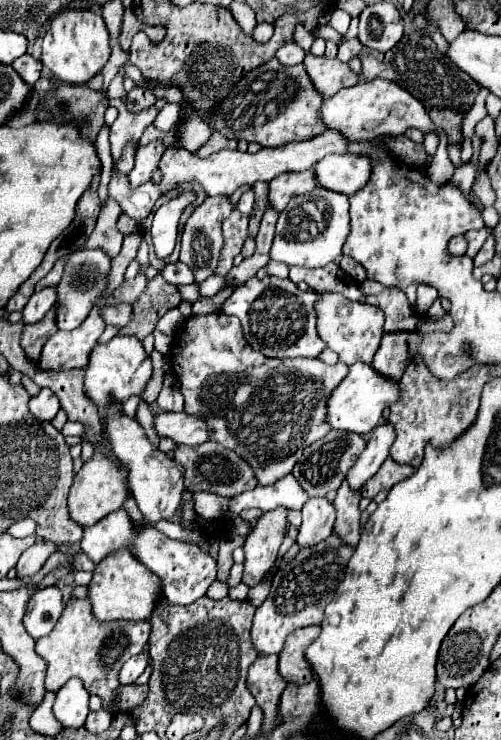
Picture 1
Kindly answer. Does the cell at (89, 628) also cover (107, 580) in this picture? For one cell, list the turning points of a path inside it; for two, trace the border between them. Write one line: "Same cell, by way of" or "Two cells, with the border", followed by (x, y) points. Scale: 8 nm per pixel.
Two cells, with the border (87, 598), (91, 602), (92, 614), (93, 617), (97, 618), (97, 621), (149, 621)

